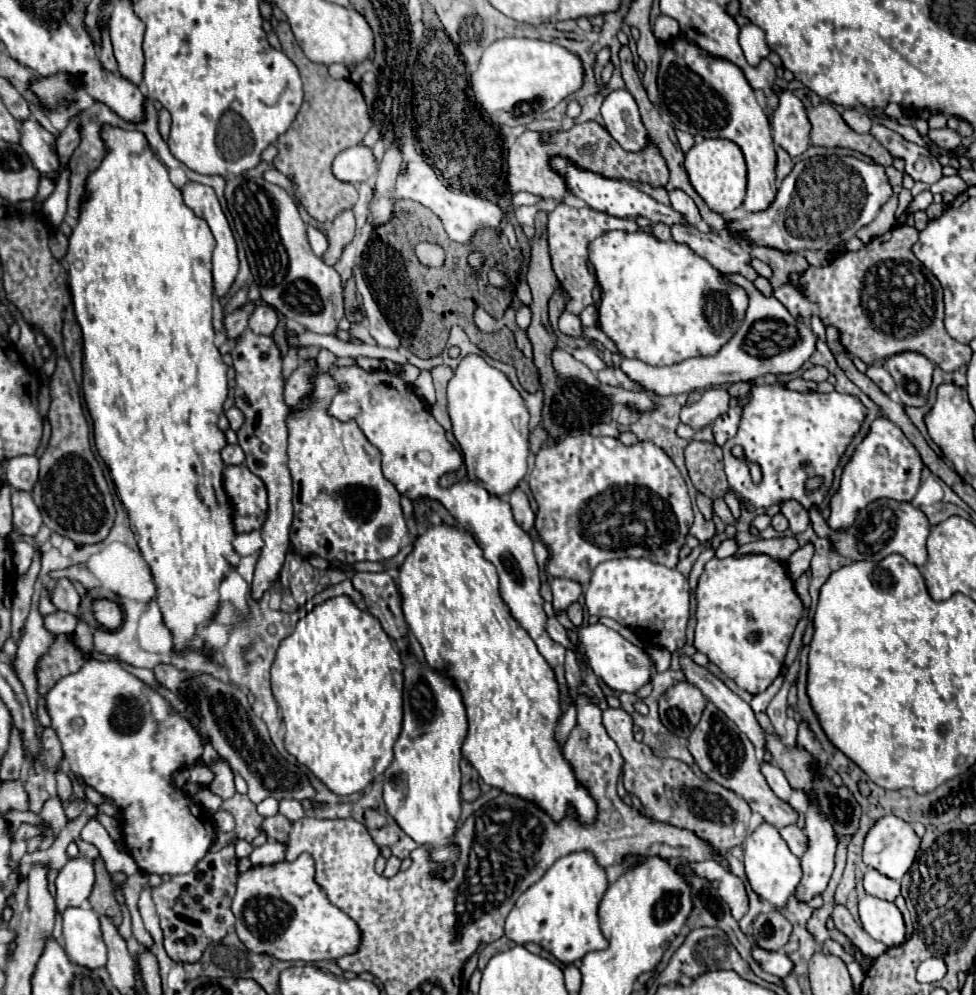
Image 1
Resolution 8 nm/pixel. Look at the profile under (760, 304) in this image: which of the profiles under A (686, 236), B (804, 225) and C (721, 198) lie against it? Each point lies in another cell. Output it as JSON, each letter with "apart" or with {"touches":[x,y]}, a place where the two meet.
{"A":{"touches":[738,273]},"B":"apart","C":"apart"}

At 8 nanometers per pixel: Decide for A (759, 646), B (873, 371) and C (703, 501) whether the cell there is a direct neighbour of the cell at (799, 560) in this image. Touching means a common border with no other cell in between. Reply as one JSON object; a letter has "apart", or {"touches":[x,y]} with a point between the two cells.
{"A":{"touches":[788,574]},"B":"apart","C":"apart"}

